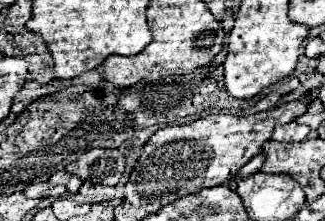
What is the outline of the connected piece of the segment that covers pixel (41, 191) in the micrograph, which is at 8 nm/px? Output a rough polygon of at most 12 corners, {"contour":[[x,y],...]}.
{"contour":[[49,182],[28,185],[28,198],[60,197],[67,191],[63,185]]}

